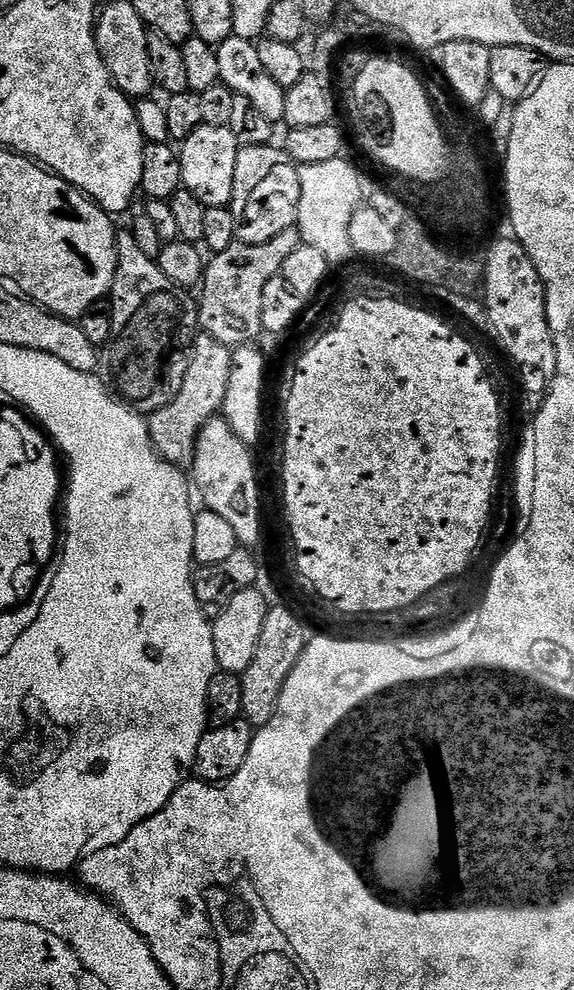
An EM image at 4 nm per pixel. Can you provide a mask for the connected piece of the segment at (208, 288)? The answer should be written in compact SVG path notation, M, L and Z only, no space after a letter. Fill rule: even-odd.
M297 227L282 230L278 238L270 238L270 242L261 244L241 244L239 242L230 245L226 250L215 253L207 261L204 270L204 279L198 288L198 311L200 313L199 327L203 335L218 338L218 342L229 346L248 346L259 336L262 336L262 290L270 278L281 275L284 271L286 258L298 250L301 243L300 230Z

